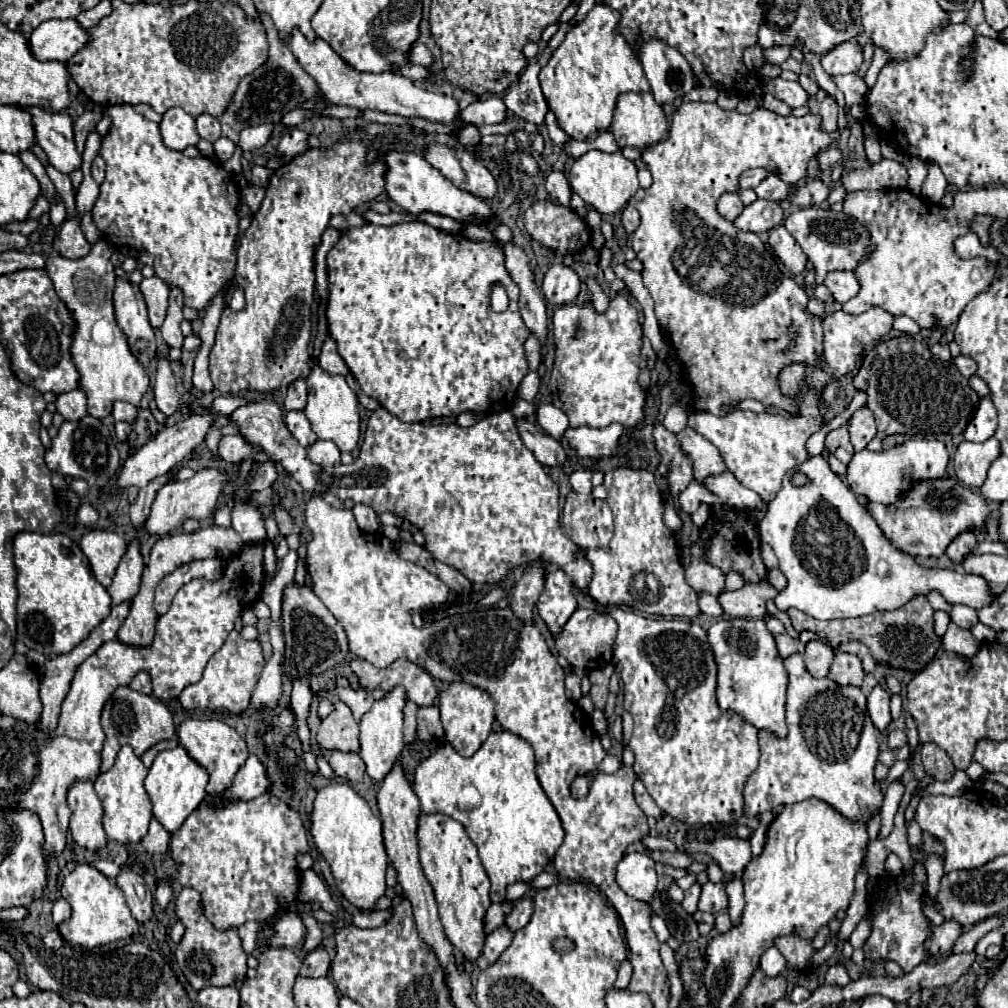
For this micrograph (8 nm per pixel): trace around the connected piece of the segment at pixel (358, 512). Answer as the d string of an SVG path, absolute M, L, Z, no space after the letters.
M356 504L356 506L352 508L352 512L354 512L354 516L356 516L358 526L360 526L364 532L374 532L374 530L380 526L380 522L378 522L378 514L376 514L370 506Z

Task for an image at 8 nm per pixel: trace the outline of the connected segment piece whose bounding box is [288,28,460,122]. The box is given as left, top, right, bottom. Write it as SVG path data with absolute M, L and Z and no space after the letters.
M294 28L288 40L288 46L292 54L296 56L298 64L316 80L320 92L324 98L338 106L356 106L356 108L368 108L368 110L380 110L388 114L400 114L406 118L426 118L430 122L454 122L456 114L460 112L458 102L452 96L436 94L424 88L416 88L412 80L394 74L394 72L382 72L382 74L370 74L370 72L358 72L350 68L322 38L314 38L312 42L304 38L304 34Z

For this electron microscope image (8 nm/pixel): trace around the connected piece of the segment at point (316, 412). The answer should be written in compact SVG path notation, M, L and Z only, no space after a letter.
M312 358L312 368L306 378L308 386L308 404L304 414L312 424L312 430L322 440L332 440L340 452L352 452L360 440L360 414L358 414L358 398L352 388L346 384L344 376L332 376L324 372L316 358Z

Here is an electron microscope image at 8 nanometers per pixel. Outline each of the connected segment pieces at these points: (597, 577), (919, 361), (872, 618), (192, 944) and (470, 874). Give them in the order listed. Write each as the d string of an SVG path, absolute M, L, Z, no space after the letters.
M616 468L612 472L604 474L604 488L608 492L608 504L614 514L614 538L608 544L608 552L604 554L604 548L586 550L586 558L594 566L594 576L588 586L588 594L598 604L614 604L614 606L630 606L640 612L656 614L656 616L680 616L680 618L696 618L700 614L698 608L698 596L696 590L692 590L684 580L684 566L680 562L680 550L676 546L674 534L664 526L662 514L664 514L664 502L662 494L656 486L654 474L648 470L632 470L632 468Z
M908 334L880 342L870 350L854 386L868 394L866 406L874 412L880 440L890 434L962 434L978 408L978 394L952 362L934 358L924 340Z
M914 596L908 604L890 610L890 612L874 612L860 618L836 618L836 620L816 620L796 608L788 608L786 614L792 620L792 626L802 632L810 630L820 636L820 640L836 648L838 644L846 644L858 640L868 646L876 664L884 664L890 668L902 668L910 672L920 672L928 662L934 660L936 652L942 646L942 636L934 632L934 608L926 600L926 596Z
M182 890L176 900L176 914L186 926L186 934L176 948L176 960L192 988L202 990L206 986L234 986L246 978L246 952L242 950L242 942L238 938L236 928L218 930L212 922L204 916L202 898L196 890Z
M422 814L420 822L418 822L418 846L420 846L420 862L424 868L424 874L434 890L436 896L436 904L438 904L438 914L440 914L440 922L444 926L444 932L448 936L448 940L452 942L452 946L464 954L466 960L476 962L478 956L482 954L484 948L484 914L490 908L490 880L480 864L478 858L478 850L472 844L472 840L468 838L464 826L460 822L456 822L454 818L448 818L444 814Z

